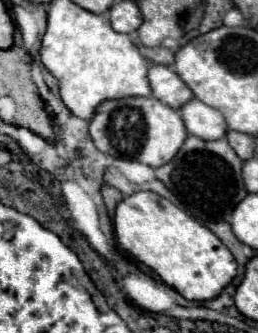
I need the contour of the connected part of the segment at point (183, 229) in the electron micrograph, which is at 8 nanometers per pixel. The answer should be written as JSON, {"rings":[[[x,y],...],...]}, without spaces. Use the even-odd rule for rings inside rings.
{"rings":[[[141,191],[125,197],[117,205],[113,223],[119,249],[131,259],[151,267],[187,301],[211,301],[219,297],[237,275],[237,261],[221,239],[157,193]]]}

